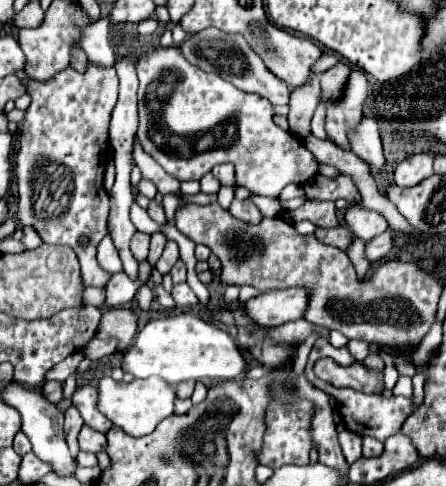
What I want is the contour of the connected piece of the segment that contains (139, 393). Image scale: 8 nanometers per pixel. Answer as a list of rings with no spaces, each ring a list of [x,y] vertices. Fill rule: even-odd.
[[[111,376],[101,378],[97,384],[99,402],[97,408],[101,414],[105,414],[115,426],[125,430],[129,436],[143,436],[151,434],[155,426],[173,414],[175,404],[175,392],[173,388],[163,382],[161,378],[147,378],[147,380],[131,380],[131,382],[117,382]]]

